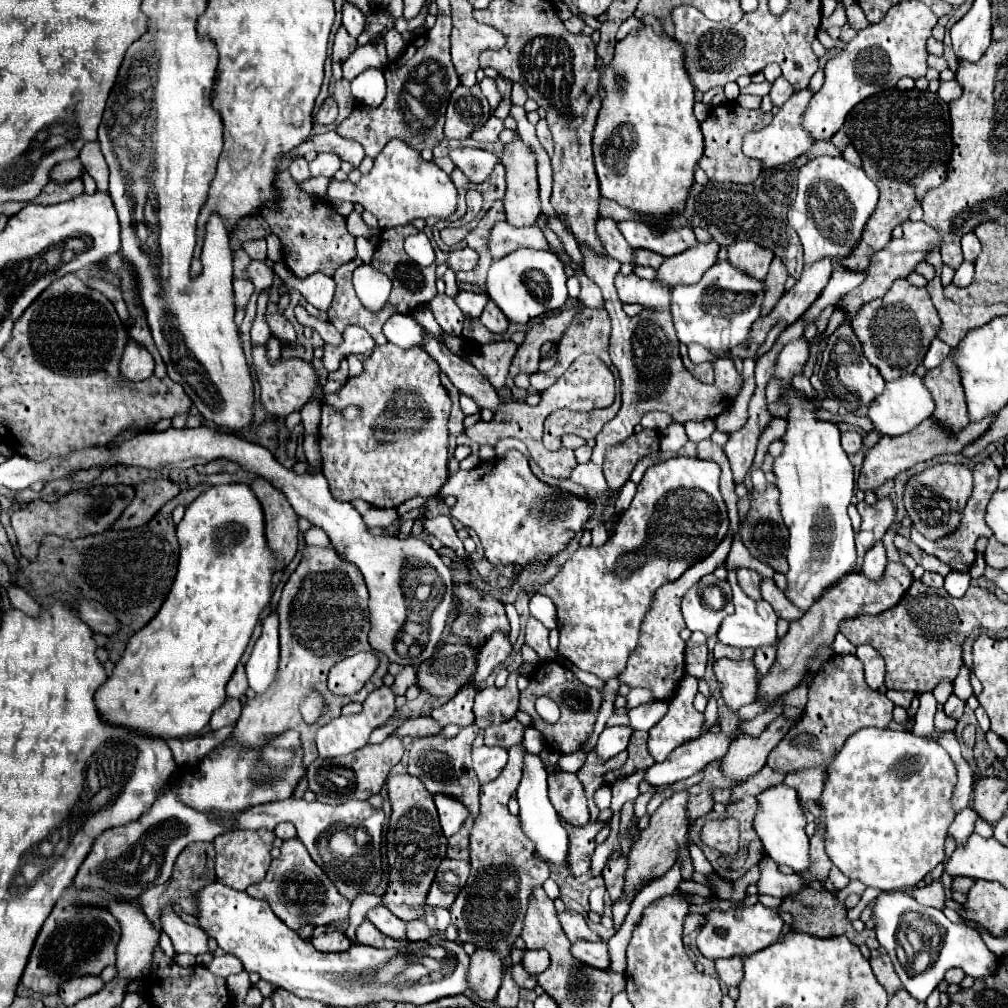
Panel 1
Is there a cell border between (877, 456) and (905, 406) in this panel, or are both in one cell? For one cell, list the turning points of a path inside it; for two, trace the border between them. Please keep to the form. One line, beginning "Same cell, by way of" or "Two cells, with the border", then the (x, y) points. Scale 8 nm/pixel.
Two cells, with the border (883, 436), (900, 436), (905, 434), (905, 432), (910, 432), (915, 426), (922, 424), (923, 420), (930, 418)

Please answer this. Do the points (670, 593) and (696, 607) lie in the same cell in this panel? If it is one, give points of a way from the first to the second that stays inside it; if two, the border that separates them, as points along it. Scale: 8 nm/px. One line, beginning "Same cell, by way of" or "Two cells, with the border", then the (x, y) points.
Two cells, with the border (686, 627), (681, 610), (683, 596), (703, 576), (713, 573)

